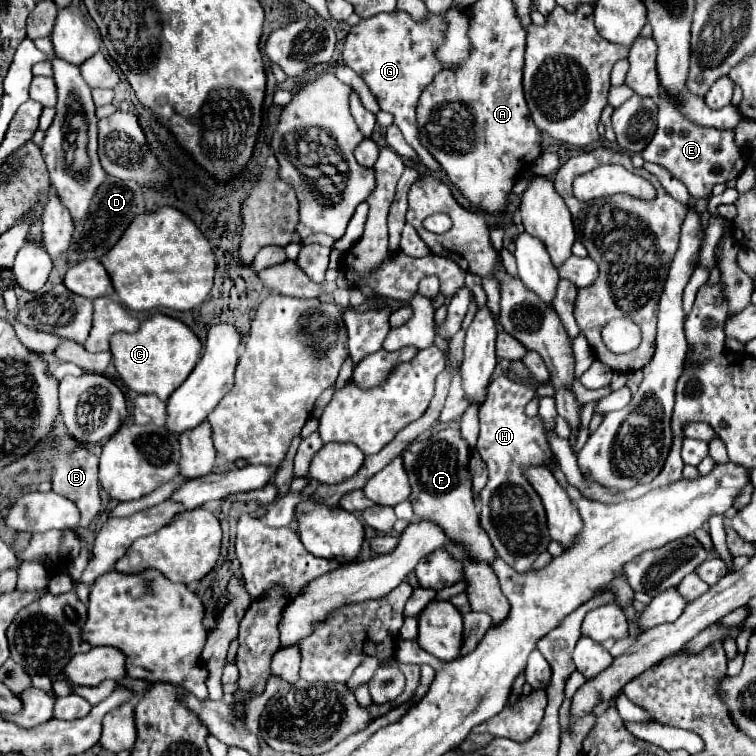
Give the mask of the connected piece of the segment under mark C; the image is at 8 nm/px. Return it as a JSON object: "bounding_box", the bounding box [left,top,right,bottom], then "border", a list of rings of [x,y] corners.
{"bounding_box":[111,314,201,402],"border":[[[153,314],[145,318],[133,334],[113,334],[111,338],[113,364],[121,380],[137,394],[155,394],[163,402],[177,390],[201,358],[201,340],[193,330],[177,318]]]}

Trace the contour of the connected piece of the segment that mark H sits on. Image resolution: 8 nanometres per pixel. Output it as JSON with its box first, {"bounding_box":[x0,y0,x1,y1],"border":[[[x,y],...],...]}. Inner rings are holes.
{"bounding_box":[477,376,553,572],"border":[[[505,376],[491,380],[485,404],[479,408],[481,434],[477,452],[489,468],[489,482],[481,490],[481,526],[489,534],[499,558],[503,558],[517,572],[533,570],[533,562],[547,550],[551,538],[547,532],[545,508],[531,482],[525,478],[529,466],[545,466],[553,452],[547,440],[545,424],[539,416],[529,418],[525,404],[531,400],[531,388],[511,382]]]}

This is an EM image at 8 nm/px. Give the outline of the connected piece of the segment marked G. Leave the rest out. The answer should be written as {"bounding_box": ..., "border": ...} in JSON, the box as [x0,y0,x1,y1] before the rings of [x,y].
{"bounding_box":[343,12,443,172],"border":[[[397,12],[395,16],[377,14],[353,26],[343,46],[345,66],[355,70],[365,80],[369,90],[379,100],[381,110],[393,114],[395,124],[403,132],[405,141],[419,154],[421,163],[431,172],[441,172],[441,166],[420,143],[416,107],[423,88],[441,70],[441,62],[433,52],[443,40],[443,30],[443,14],[429,14],[425,22],[415,22],[405,12]]]}

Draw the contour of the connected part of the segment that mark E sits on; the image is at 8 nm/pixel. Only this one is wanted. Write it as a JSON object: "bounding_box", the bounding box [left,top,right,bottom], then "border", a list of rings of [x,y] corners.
{"bounding_box":[641,92,749,198],"border":[[[665,92],[659,94],[657,104],[659,104],[657,132],[641,154],[649,162],[665,166],[675,178],[679,178],[689,188],[693,198],[711,194],[711,188],[715,184],[737,178],[749,164],[749,156],[745,156],[747,154],[745,146],[739,146],[735,142],[735,130],[717,130],[689,122],[685,114],[681,114],[681,106],[677,106],[677,102],[673,102],[673,98],[669,98]]]}

